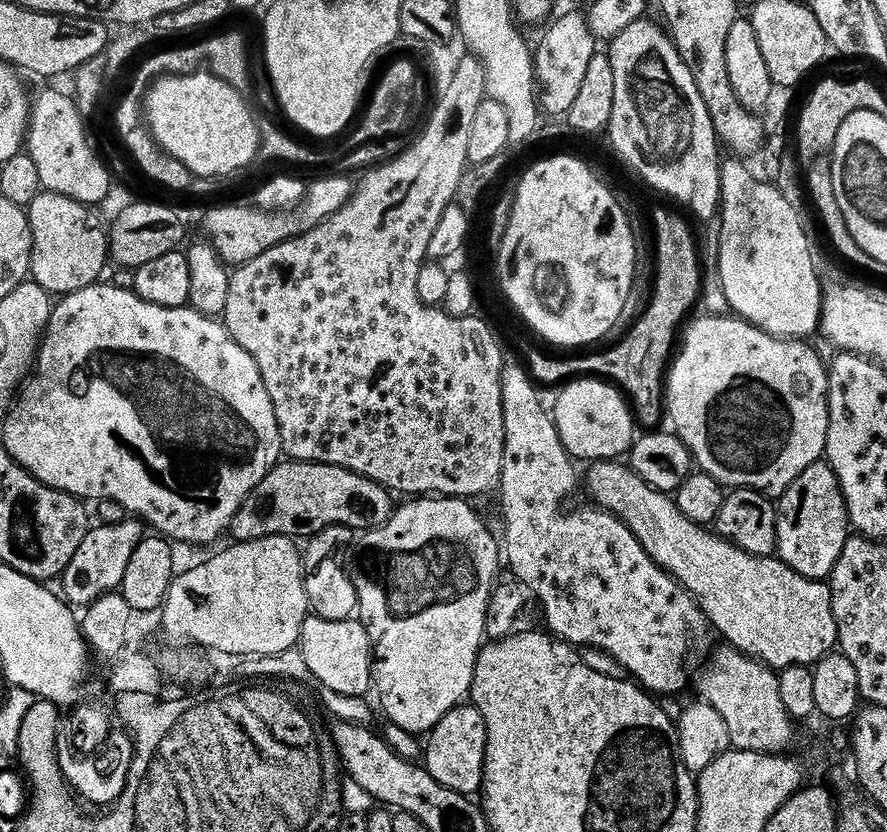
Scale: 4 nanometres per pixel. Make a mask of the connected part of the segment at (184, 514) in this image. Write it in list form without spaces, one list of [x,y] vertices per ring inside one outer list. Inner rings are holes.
[[[112,282],[91,284],[86,290],[78,290],[63,297],[53,307],[48,330],[34,364],[34,375],[23,385],[8,417],[2,421],[2,428],[2,447],[10,454],[10,458],[14,458],[14,462],[18,462],[46,486],[84,502],[113,500],[133,517],[143,521],[149,529],[157,528],[161,537],[172,542],[181,540],[184,544],[212,544],[223,532],[225,535],[231,529],[234,517],[240,513],[241,506],[282,460],[280,419],[276,416],[274,402],[270,402],[266,382],[262,382],[258,362],[254,362],[254,358],[250,358],[250,354],[246,354],[246,350],[234,342],[228,327],[217,317],[196,312],[191,306],[154,306],[137,296],[135,291],[118,288]]]

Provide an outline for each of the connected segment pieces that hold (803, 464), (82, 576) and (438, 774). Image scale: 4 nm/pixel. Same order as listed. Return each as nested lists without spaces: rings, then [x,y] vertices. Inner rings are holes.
[[[732,314],[727,315],[704,316],[701,320],[693,319],[687,325],[682,343],[671,361],[670,371],[666,376],[666,412],[669,417],[672,415],[673,426],[671,427],[675,435],[679,436],[680,441],[692,451],[693,461],[703,475],[712,476],[719,484],[732,490],[749,488],[751,492],[763,492],[769,498],[780,498],[809,466],[817,463],[827,453],[828,368],[826,360],[811,348],[811,343],[802,340],[782,340],[779,336],[771,336],[769,332],[754,327],[747,320],[741,320]]]
[[[129,518],[121,525],[97,527],[93,527],[89,531],[88,537],[78,548],[78,554],[74,554],[70,566],[62,577],[62,585],[64,584],[62,596],[69,605],[87,606],[117,591],[123,585],[126,568],[130,566],[130,560],[134,558],[136,548],[146,536],[145,525],[136,518]]]
[[[475,706],[454,709],[450,714],[446,714],[446,718],[442,718],[442,722],[438,722],[438,726],[432,729],[427,740],[422,760],[434,782],[442,782],[442,786],[463,796],[475,797],[484,787],[484,763],[488,741],[486,722],[480,711]]]

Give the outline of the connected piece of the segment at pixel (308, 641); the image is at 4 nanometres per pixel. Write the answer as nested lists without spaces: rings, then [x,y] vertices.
[[[309,615],[300,631],[298,645],[302,658],[306,658],[306,666],[310,674],[314,674],[316,684],[330,686],[334,694],[339,696],[367,697],[374,688],[372,666],[374,653],[372,639],[359,619],[342,622],[326,622],[326,618]]]

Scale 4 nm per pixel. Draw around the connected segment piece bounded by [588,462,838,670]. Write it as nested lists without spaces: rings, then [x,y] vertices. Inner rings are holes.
[[[596,462],[591,465],[592,468],[588,472],[588,480],[592,483],[592,496],[595,507],[603,508],[604,511],[612,513],[620,521],[624,523],[629,530],[638,538],[638,542],[642,542],[642,546],[646,550],[646,554],[650,554],[650,558],[654,558],[654,562],[671,574],[674,579],[679,581],[681,585],[696,599],[700,608],[706,614],[708,623],[717,633],[720,632],[725,636],[727,643],[735,648],[737,652],[743,652],[746,656],[751,656],[752,659],[760,661],[762,664],[767,664],[773,670],[783,670],[793,668],[799,664],[805,666],[815,666],[829,655],[837,647],[838,644],[838,626],[834,618],[834,606],[832,605],[832,589],[827,583],[819,580],[811,580],[802,574],[798,574],[790,565],[784,563],[779,558],[772,556],[755,556],[746,550],[739,548],[737,544],[732,544],[729,540],[723,540],[717,536],[715,531],[709,530],[705,525],[695,524],[690,522],[690,518],[686,518],[686,514],[682,514],[682,510],[678,510],[675,499],[669,493],[659,492],[656,488],[651,488],[649,484],[642,479],[637,472],[633,472],[631,467],[624,462]]]

